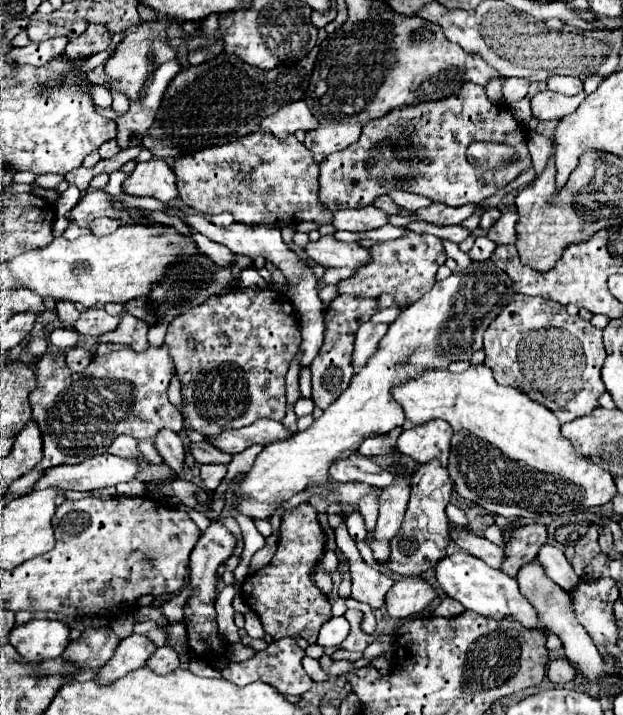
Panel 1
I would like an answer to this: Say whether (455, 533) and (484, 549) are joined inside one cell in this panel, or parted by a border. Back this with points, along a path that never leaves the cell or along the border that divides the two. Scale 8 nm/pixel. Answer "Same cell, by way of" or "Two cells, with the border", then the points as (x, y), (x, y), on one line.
Same cell, by way of (470, 541)

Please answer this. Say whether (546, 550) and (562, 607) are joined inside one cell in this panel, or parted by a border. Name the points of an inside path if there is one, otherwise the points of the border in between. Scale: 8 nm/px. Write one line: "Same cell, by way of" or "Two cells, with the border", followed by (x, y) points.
Two cells, with the border (536, 558), (544, 567), (545, 573), (560, 588), (563, 588), (566, 592), (572, 592)

